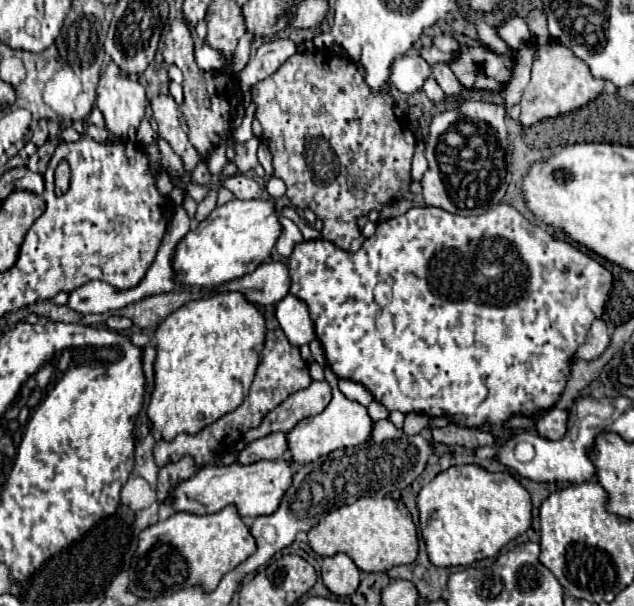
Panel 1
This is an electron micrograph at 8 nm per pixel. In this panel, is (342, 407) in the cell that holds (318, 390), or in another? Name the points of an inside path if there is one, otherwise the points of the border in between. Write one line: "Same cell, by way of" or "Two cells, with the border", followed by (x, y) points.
Two cells, with the border (287, 433), (299, 421), (318, 415), (323, 412), (323, 409), (327, 408), (332, 399), (332, 389), (327, 380), (325, 380)

